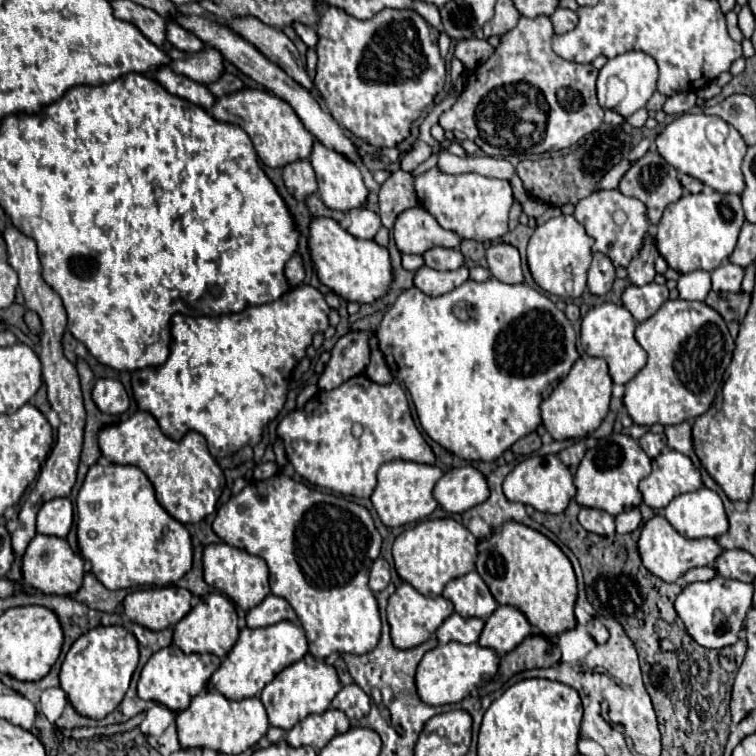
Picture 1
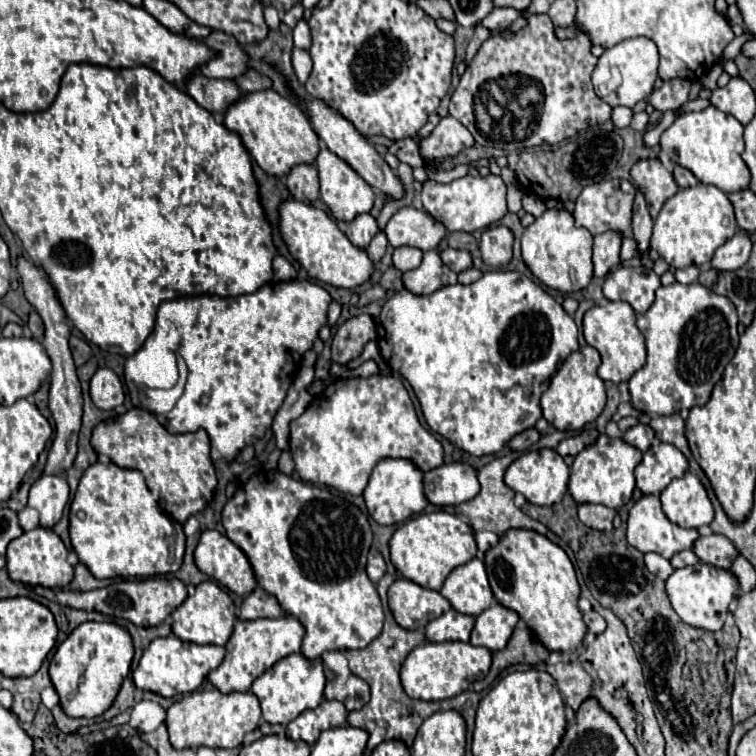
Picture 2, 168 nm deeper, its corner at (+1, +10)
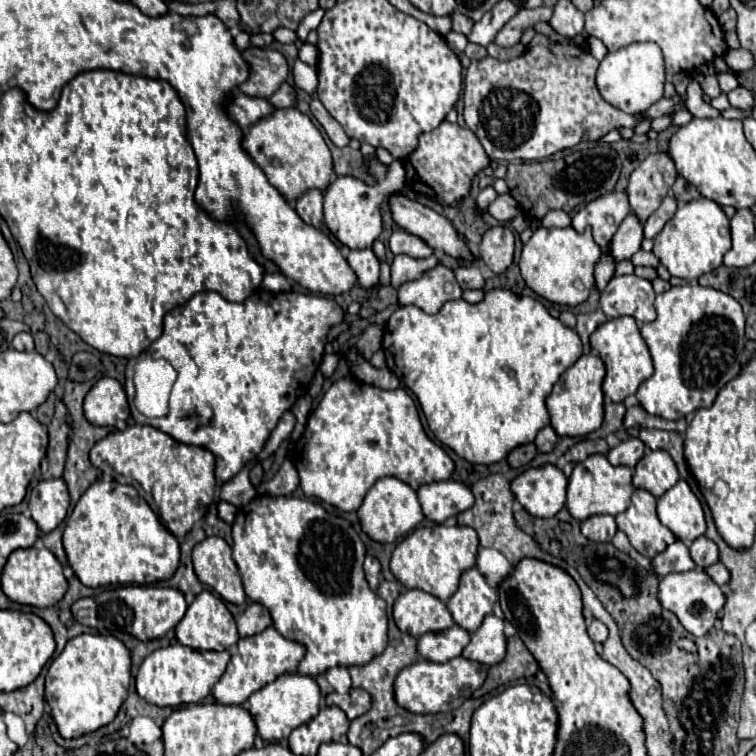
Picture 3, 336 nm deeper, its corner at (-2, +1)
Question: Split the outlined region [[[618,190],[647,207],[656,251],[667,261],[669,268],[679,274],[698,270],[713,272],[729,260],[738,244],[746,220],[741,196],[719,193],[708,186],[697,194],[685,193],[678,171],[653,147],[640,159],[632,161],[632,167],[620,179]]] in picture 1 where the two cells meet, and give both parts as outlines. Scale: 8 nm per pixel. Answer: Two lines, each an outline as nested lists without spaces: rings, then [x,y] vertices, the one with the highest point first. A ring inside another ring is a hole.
[[[653,147],[640,159],[632,161],[632,167],[629,167],[628,171],[623,174],[623,178],[620,179],[618,190],[622,195],[633,197],[644,203],[647,207],[652,233],[656,232],[657,224],[661,220],[665,208],[679,200],[685,193],[684,187],[678,179],[678,171],[671,167]]]
[[[705,186],[697,194],[684,193],[665,208],[653,233],[653,241],[656,251],[667,261],[669,268],[679,274],[698,270],[713,272],[729,260],[745,220],[740,195],[719,193]]]

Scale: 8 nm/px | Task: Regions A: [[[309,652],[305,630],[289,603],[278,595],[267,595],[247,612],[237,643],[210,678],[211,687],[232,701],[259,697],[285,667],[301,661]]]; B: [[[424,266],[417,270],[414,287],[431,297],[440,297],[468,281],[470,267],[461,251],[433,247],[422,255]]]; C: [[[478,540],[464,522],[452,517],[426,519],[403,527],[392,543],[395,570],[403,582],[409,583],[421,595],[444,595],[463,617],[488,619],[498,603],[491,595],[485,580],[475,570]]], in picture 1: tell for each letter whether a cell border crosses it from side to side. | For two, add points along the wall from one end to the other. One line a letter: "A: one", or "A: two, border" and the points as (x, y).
A: two, border (297, 622), (283, 619), (266, 626), (251, 627), (244, 625)
B: two, border (464, 264), (454, 269), (438, 269), (424, 266)
C: two, border (474, 570), (453, 578), (442, 589), (442, 594)

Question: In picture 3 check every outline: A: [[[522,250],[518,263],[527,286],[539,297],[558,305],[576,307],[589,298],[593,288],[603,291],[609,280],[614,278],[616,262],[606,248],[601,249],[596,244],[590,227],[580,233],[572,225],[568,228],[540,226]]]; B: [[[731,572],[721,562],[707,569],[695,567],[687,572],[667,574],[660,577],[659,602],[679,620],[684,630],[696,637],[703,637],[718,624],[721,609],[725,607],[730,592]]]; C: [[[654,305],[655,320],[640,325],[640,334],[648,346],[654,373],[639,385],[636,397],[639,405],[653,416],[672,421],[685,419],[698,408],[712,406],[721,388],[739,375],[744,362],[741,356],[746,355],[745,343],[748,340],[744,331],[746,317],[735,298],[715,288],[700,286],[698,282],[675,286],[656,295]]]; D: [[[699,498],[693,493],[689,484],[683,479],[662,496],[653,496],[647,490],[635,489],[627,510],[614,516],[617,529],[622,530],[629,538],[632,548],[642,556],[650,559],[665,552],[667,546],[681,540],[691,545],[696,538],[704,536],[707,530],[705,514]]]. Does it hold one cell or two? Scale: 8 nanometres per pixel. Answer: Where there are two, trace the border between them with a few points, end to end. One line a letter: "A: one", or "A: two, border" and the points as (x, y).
A: two, border (602, 249), (598, 262), (594, 266), (596, 288)
B: two, border (705, 569), (704, 571), (726, 594)
C: one
D: two, border (656, 497), (656, 516), (678, 539)

